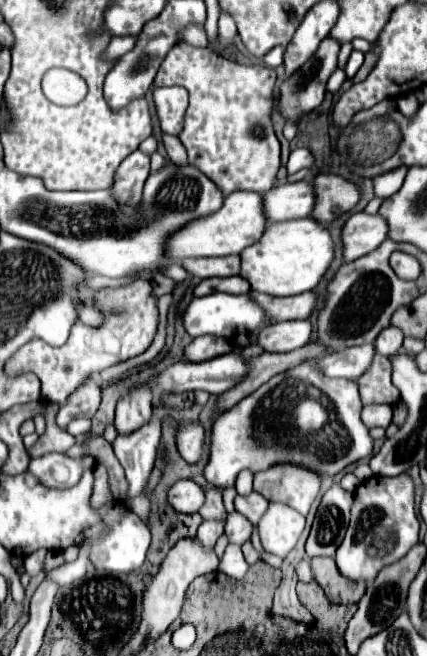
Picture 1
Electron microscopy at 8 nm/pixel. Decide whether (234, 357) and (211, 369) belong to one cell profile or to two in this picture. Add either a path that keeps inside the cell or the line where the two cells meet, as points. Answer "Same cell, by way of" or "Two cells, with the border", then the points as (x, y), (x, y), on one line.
Same cell, by way of (222, 365)

